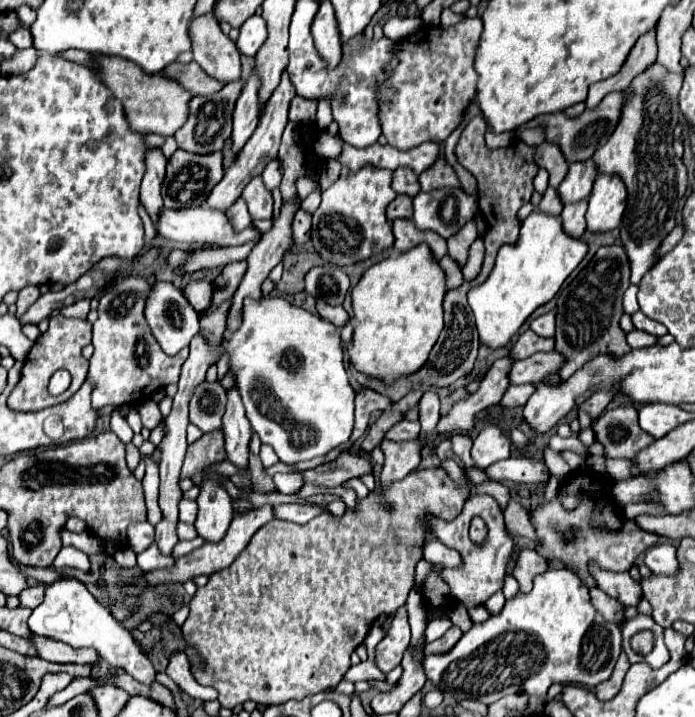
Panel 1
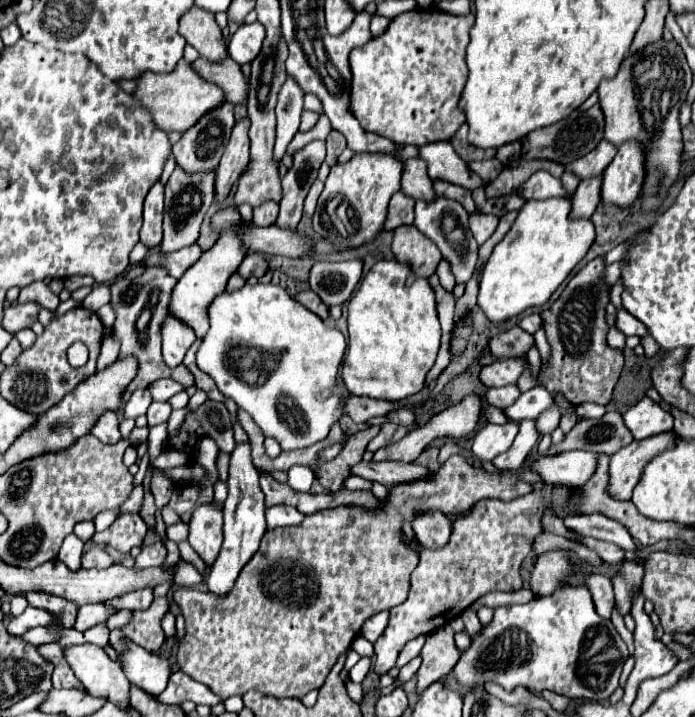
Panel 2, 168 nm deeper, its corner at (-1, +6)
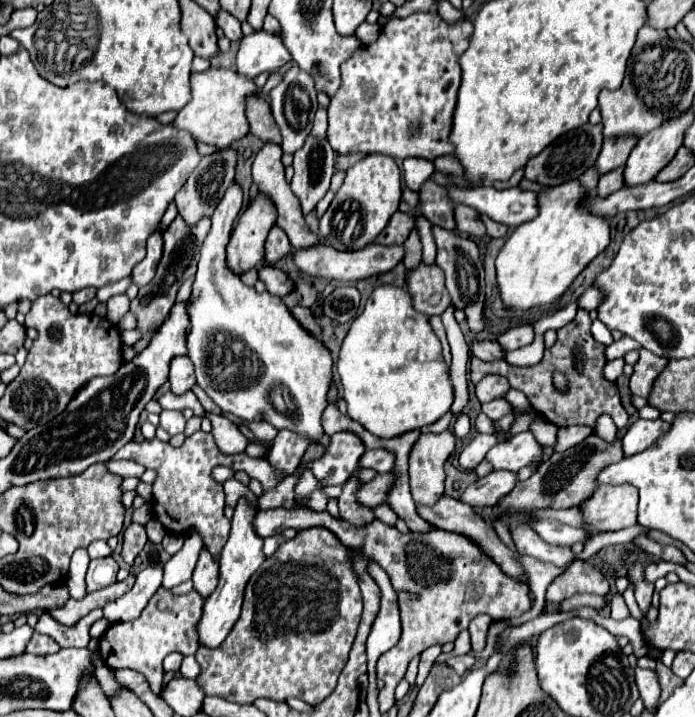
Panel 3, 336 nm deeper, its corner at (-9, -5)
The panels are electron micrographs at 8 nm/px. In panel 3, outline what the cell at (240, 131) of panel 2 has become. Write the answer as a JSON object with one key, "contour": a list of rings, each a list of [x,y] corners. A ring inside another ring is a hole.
{"contour":[[[232,183],[216,207],[212,227],[202,243],[202,257],[186,307],[190,319],[186,355],[194,363],[196,383],[222,411],[242,421],[268,421],[278,431],[290,429],[316,441],[324,435],[320,417],[328,405],[326,393],[332,381],[330,351],[296,325],[280,297],[256,293],[226,265],[226,245],[240,207],[242,189]]]}

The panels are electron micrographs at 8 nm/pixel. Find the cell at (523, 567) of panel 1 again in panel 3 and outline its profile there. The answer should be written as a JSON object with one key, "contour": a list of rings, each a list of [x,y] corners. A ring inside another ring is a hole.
{"contour":[[[574,561],[560,577],[556,577],[548,591],[546,601],[550,603],[562,603],[564,599],[576,595],[576,593],[596,593],[606,595],[608,593],[608,581],[604,579],[600,567],[586,563],[586,561]]]}

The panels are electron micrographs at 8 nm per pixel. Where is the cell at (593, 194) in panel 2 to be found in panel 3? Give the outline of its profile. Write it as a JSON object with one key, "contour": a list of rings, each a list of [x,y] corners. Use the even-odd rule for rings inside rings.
{"contour":[[[618,167],[614,171],[608,171],[608,175],[600,175],[600,181],[598,181],[598,187],[596,187],[596,193],[600,197],[608,195],[608,193],[614,193],[618,189],[624,187],[624,167]]]}

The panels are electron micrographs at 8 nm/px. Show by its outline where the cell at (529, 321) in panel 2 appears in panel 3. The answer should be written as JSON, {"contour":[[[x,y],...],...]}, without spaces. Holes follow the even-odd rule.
{"contour":[[[520,325],[520,327],[508,329],[500,337],[496,337],[496,343],[500,343],[500,347],[504,347],[504,351],[514,351],[514,349],[526,347],[532,341],[534,341],[534,331],[530,325]]]}

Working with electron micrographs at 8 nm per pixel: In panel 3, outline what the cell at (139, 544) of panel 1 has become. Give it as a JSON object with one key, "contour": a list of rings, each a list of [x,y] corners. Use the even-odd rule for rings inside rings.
{"contour":[[[130,523],[124,529],[124,543],[122,543],[121,557],[130,566],[133,565],[136,555],[146,545],[146,531],[138,523]]]}

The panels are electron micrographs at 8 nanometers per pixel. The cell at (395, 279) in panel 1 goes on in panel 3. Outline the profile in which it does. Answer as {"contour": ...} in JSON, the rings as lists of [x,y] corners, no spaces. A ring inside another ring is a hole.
{"contour":[[[380,285],[366,301],[362,315],[352,321],[338,355],[338,373],[344,387],[344,399],[348,403],[348,417],[382,439],[400,437],[408,431],[436,423],[448,413],[454,401],[454,389],[438,337],[428,325],[428,319],[412,311],[412,299],[408,299],[408,291],[394,285]]]}

